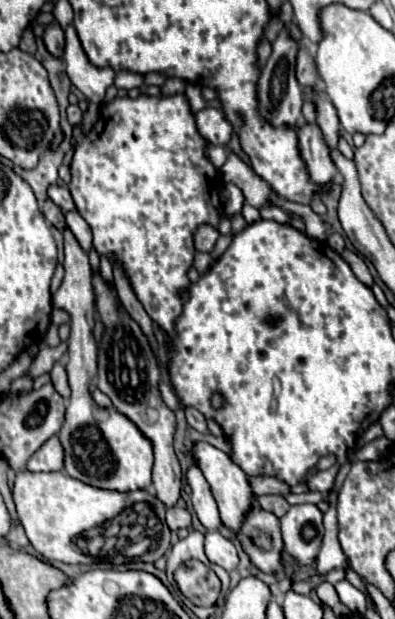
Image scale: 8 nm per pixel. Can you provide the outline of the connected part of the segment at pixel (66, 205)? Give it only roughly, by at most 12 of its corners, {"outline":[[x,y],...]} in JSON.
{"outline":[[48,186],[48,198],[64,212],[74,210],[66,186]]}

